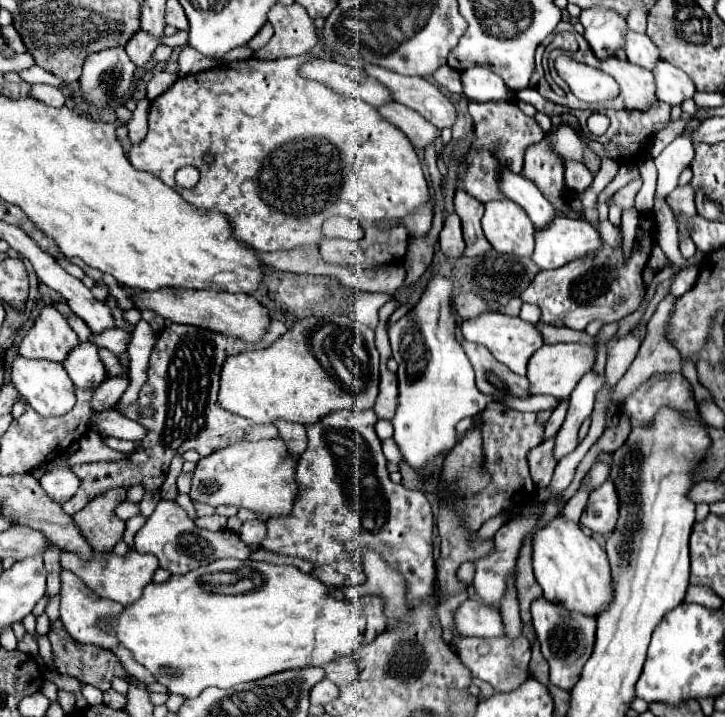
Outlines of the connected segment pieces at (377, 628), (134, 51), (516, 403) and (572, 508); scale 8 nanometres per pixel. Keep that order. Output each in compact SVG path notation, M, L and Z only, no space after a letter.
M373 597L373 613L365 613L365 617L367 617L367 631L365 631L363 643L371 643L387 627L385 613L383 613L383 603L381 603L379 597Z
M139 29L139 31L127 41L125 51L127 51L129 59L131 59L137 67L143 67L143 65L151 59L151 53L155 51L155 47L161 45L161 43L171 43L171 41L159 39L159 37L155 37L155 35L145 33L143 29Z
M533 395L529 399L513 399L513 397L507 397L503 399L503 403L507 403L507 407L513 407L517 411L553 411L561 399L557 397L551 397L551 395Z
M577 491L567 503L565 507L559 511L559 515L563 515L565 519L573 521L573 523L579 523L579 517L581 517L581 511L587 503L587 491Z

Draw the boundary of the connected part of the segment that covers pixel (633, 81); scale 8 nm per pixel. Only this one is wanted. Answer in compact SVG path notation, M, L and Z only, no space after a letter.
M577 35L577 41L579 41L579 53L577 53L579 61L609 73L621 85L621 95L615 101L609 101L609 109L647 111L651 105L659 101L655 95L655 77L651 71L635 67L633 63L623 59L607 59L605 63L601 63L593 55L593 51L589 51L589 45L581 35Z

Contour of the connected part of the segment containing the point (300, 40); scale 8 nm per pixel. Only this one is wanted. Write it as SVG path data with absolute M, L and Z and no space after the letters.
M275 3L271 13L267 15L267 21L273 25L275 35L271 37L267 47L255 55L259 59L301 55L311 51L317 43L317 29L313 25L313 19L299 3L293 5Z

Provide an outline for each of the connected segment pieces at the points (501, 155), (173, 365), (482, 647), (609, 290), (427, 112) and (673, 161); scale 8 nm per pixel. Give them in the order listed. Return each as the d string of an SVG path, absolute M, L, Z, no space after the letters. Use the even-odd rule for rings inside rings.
M471 101L469 103L469 113L475 121L475 137L471 139L471 149L483 149L489 151L493 155L497 155L497 159L507 165L513 167L513 173L521 173L523 169L523 155L525 149L533 143L539 143L543 139L543 129L539 127L539 123L533 117L527 117L517 105L515 101L495 101L495 103L477 103Z
M273 319L271 321L271 329L265 337L265 341L261 341L259 345L249 345L245 341L235 341L235 339L225 339L223 335L217 335L213 331L201 331L199 327L191 327L191 325L169 325L165 327L161 333L159 333L159 339L153 347L153 353L151 353L151 361L149 361L149 369L147 369L147 383L141 387L141 393L139 393L139 399L121 409L121 413L129 419L135 419L137 423L141 423L145 429L147 429L147 435L143 437L143 441L135 447L133 451L133 459L125 459L125 461L113 461L113 463L85 463L85 465L73 465L73 473L81 479L81 487L77 491L77 495L73 497L73 501L69 501L69 505L65 505L65 511L69 515L75 515L77 511L81 511L91 499L95 499L97 495L103 495L107 493L109 489L115 489L115 487L123 487L123 489L129 489L133 485L143 485L145 491L151 491L151 489L161 489L165 477L167 477L167 471L169 471L169 463L175 455L183 455L185 451L189 449L195 449L193 445L207 445L207 453L201 453L201 455L211 455L223 447L229 447L237 441L259 441L259 439L277 439L279 433L277 433L277 427L257 427L257 423L251 423L249 419L241 419L239 415L233 415L225 409L221 409L217 405L217 391L219 391L219 373L221 373L221 367L225 363L225 359L229 355L239 355L243 351L253 351L253 349L265 349L269 347L273 341L277 341L277 335L283 337L287 333L287 327ZM139 405L153 405L155 407L155 415L151 419L143 419L137 415L137 409Z
M463 637L457 643L459 659L469 667L473 677L491 683L495 691L513 691L529 677L529 659L531 659L531 645L525 637L507 639L507 637Z
M645 221L637 229L637 243L633 247L633 255L627 261L623 257L621 247L601 245L597 255L589 255L585 259L577 259L565 267L553 271L539 271L527 291L521 293L523 303L535 303L541 309L541 323L547 325L565 325L575 331L585 331L585 327L593 319L601 319L605 323L619 321L625 315L633 313L649 287L653 275L663 269L663 251L655 243L653 237L653 221ZM619 297L625 297L625 303L619 303Z
M365 65L367 75L373 75L379 79L389 91L393 93L393 99L411 107L419 115L423 115L429 123L433 123L437 129L453 127L457 119L455 105L451 99L433 83L429 83L423 77L407 77L399 75L391 69L377 67L377 65Z
M689 121L685 131L675 141L671 141L661 151L659 157L655 157L655 165L657 165L657 171L659 171L657 195L665 197L667 193L671 193L677 187L681 171L691 165L695 151L693 151L693 143L689 139L689 133L693 129L697 129L697 125L699 125L699 121Z

